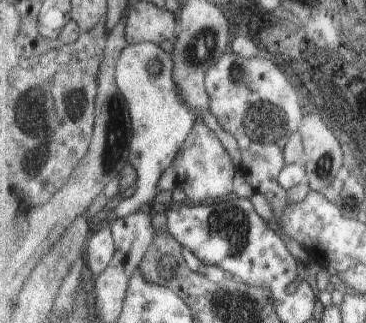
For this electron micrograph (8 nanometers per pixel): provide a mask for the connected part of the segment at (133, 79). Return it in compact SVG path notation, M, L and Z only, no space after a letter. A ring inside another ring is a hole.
M155 42L130 44L121 56L117 81L127 96L131 110L134 131L131 166L137 168L140 173L140 191L133 197L126 198L113 210L116 220L138 212L145 203L154 205L153 199L160 192L159 180L173 167L174 161L201 120L200 112L191 105L186 93L182 92L182 87L176 82L175 72L174 54L167 53ZM157 61L161 65L161 70L153 75L151 64Z

